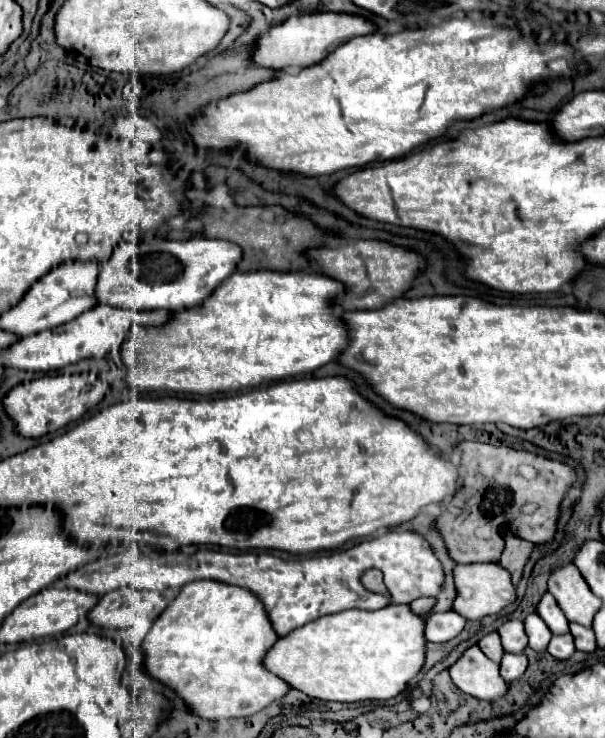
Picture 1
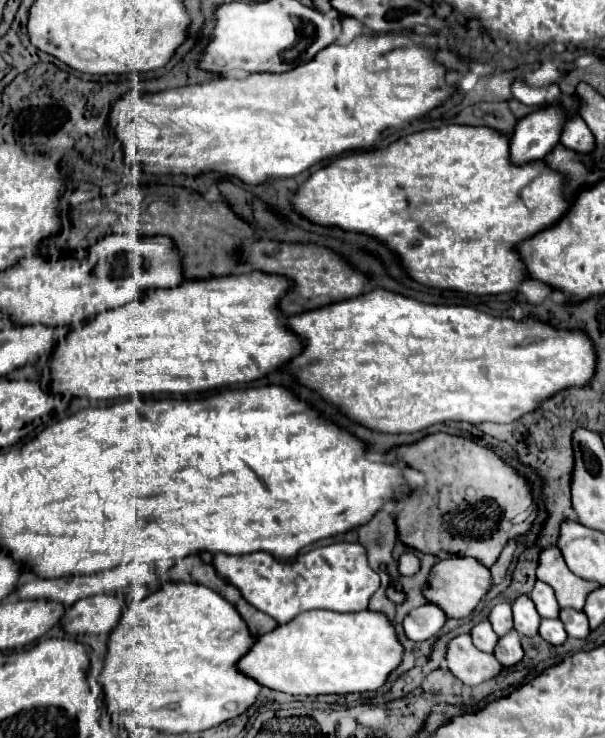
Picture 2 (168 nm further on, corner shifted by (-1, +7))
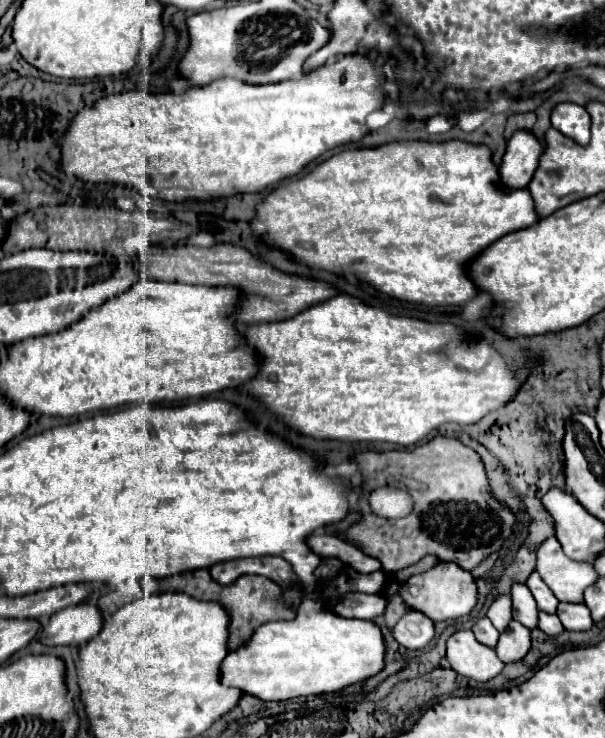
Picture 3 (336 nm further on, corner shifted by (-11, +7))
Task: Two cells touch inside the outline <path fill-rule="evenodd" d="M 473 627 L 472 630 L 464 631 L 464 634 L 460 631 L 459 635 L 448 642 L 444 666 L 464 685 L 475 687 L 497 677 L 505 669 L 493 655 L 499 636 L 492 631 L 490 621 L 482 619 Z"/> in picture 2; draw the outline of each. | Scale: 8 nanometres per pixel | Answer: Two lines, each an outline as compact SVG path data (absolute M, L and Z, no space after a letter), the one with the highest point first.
M482 619L473 627L472 630L467 631L470 633L470 637L472 637L474 646L482 650L482 652L493 653L499 636L492 631L490 621Z
M460 631L447 645L444 666L467 686L479 686L497 677L504 667L493 653L482 652L474 646L468 631Z

